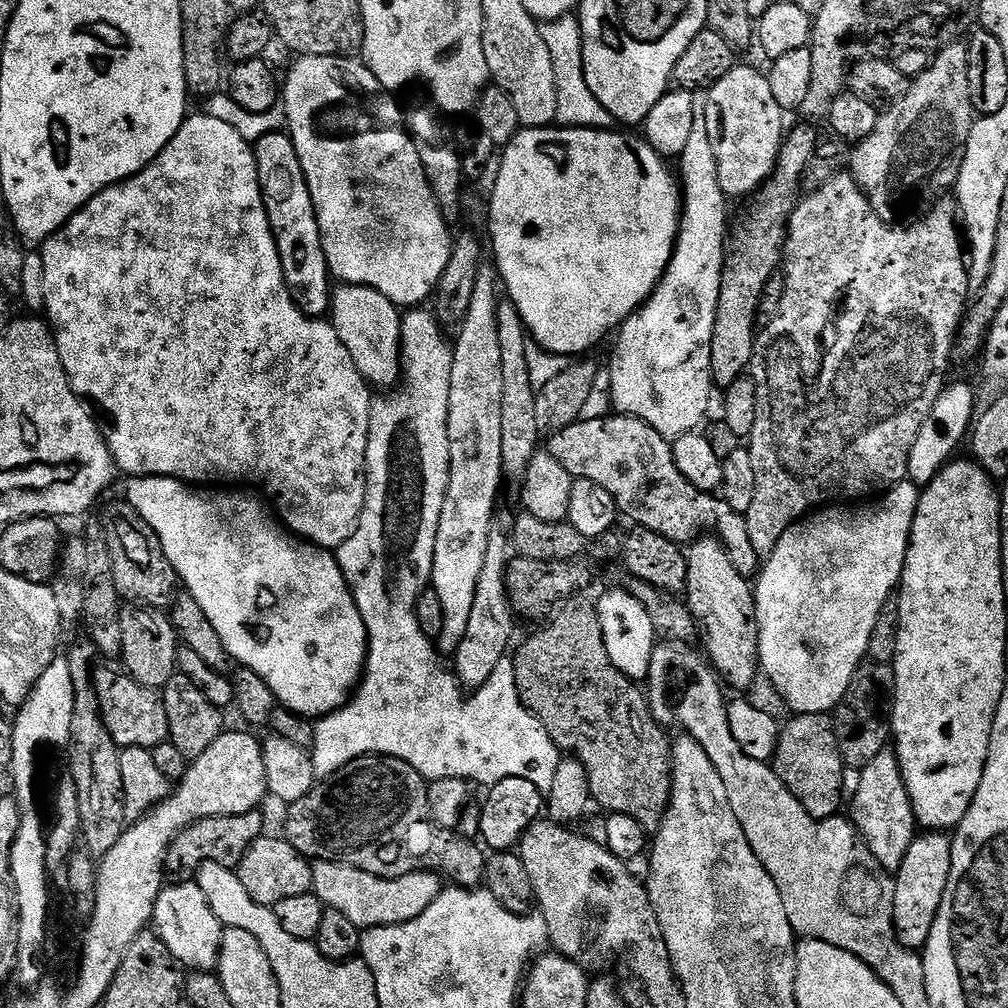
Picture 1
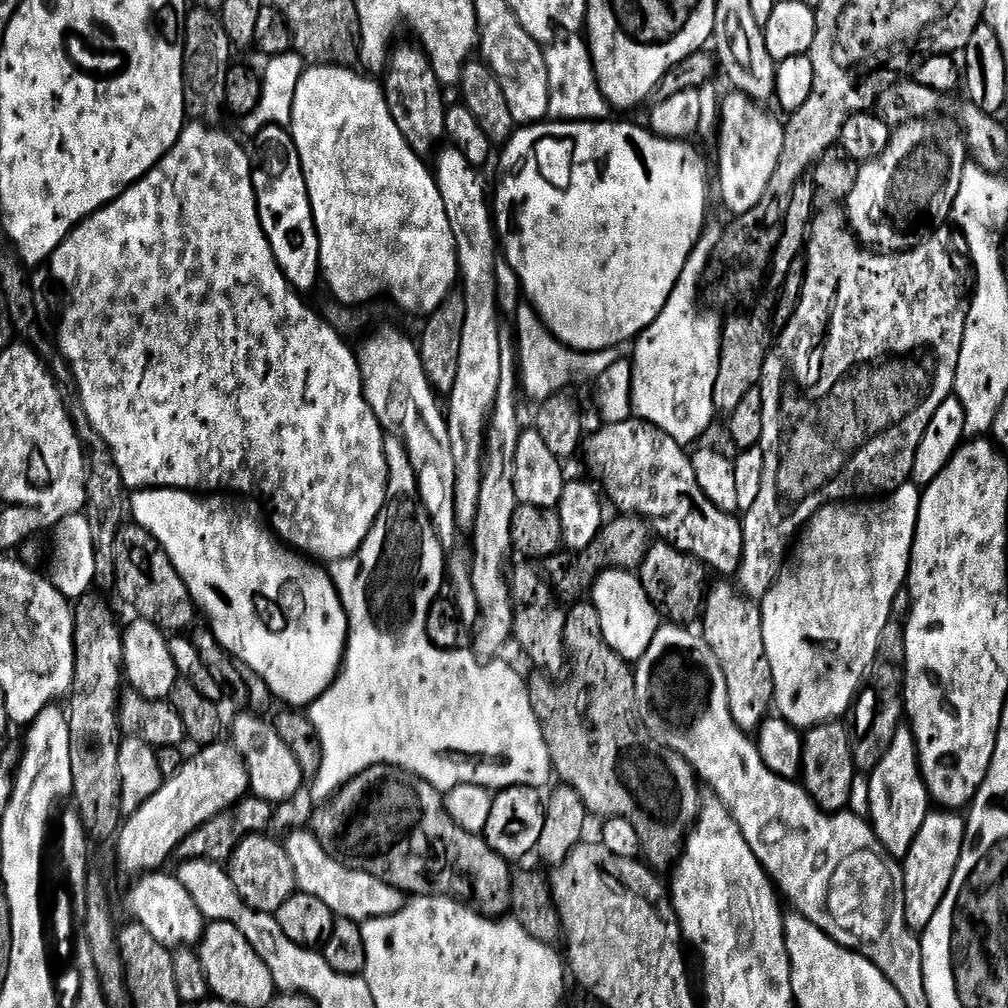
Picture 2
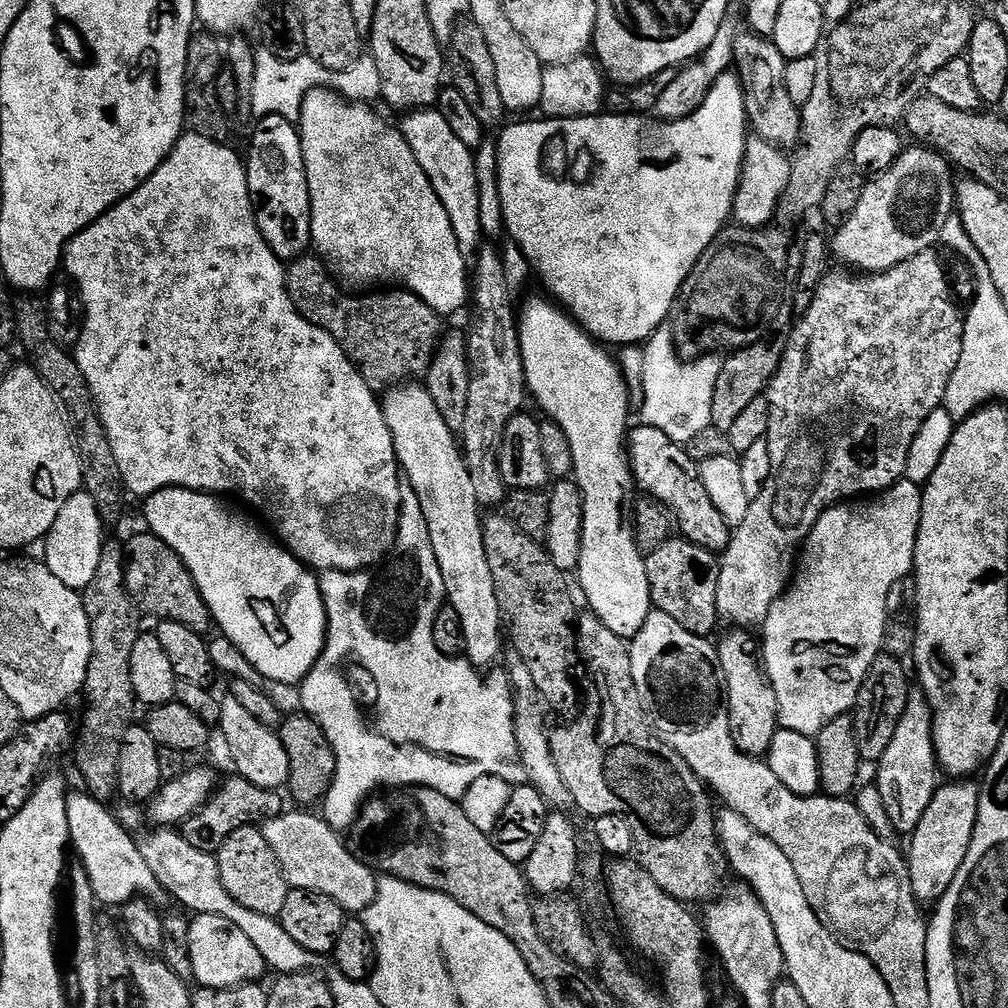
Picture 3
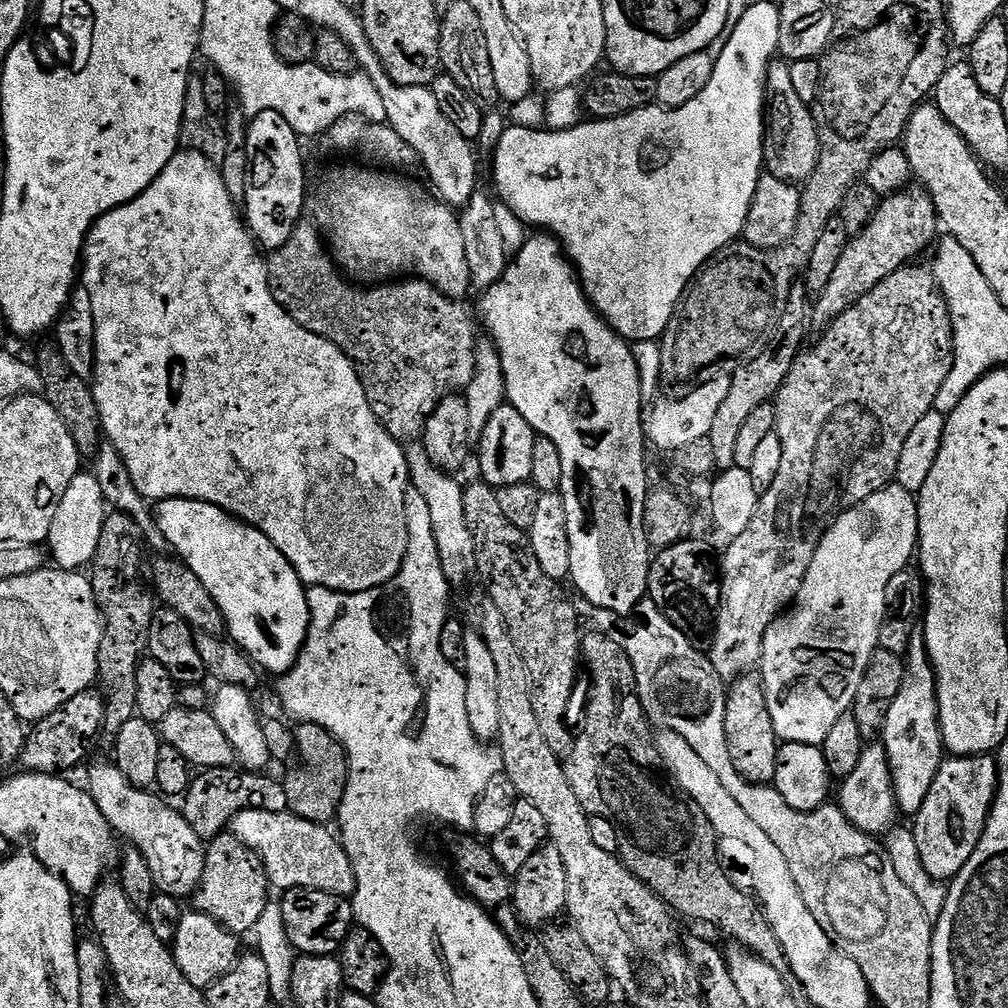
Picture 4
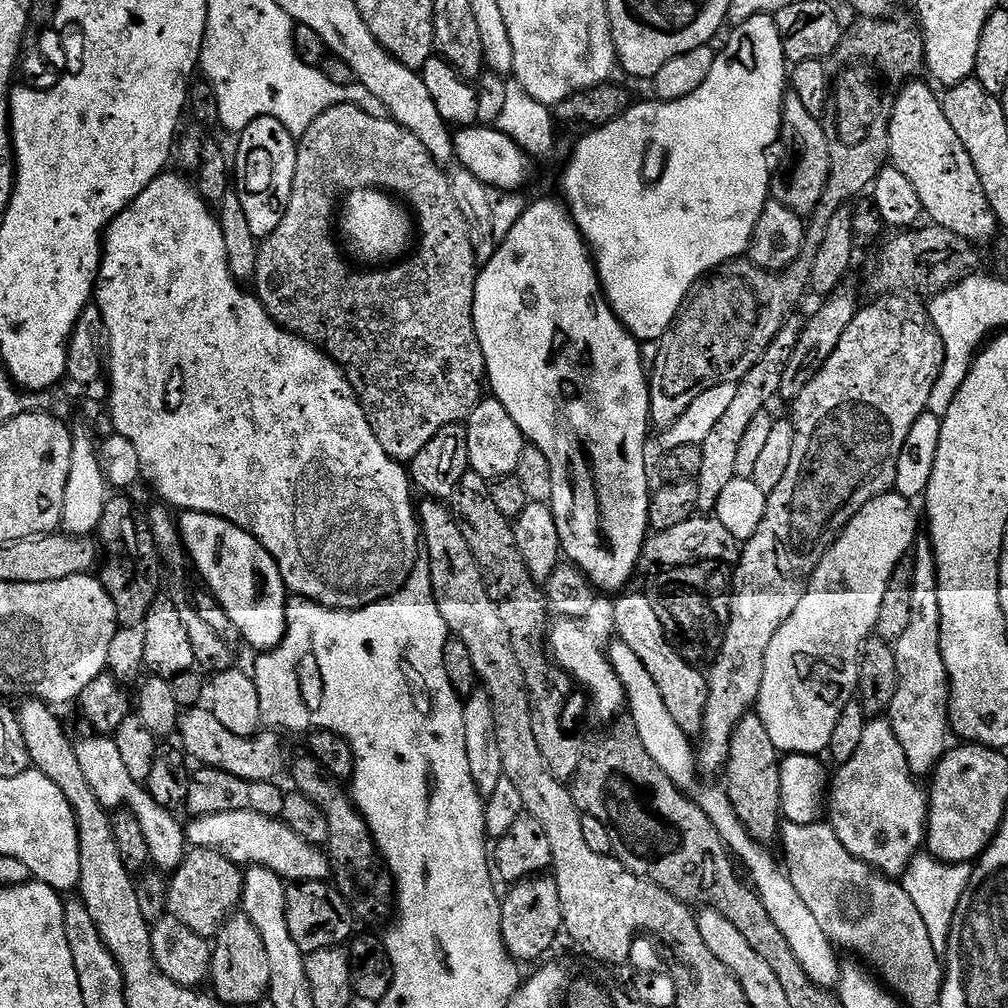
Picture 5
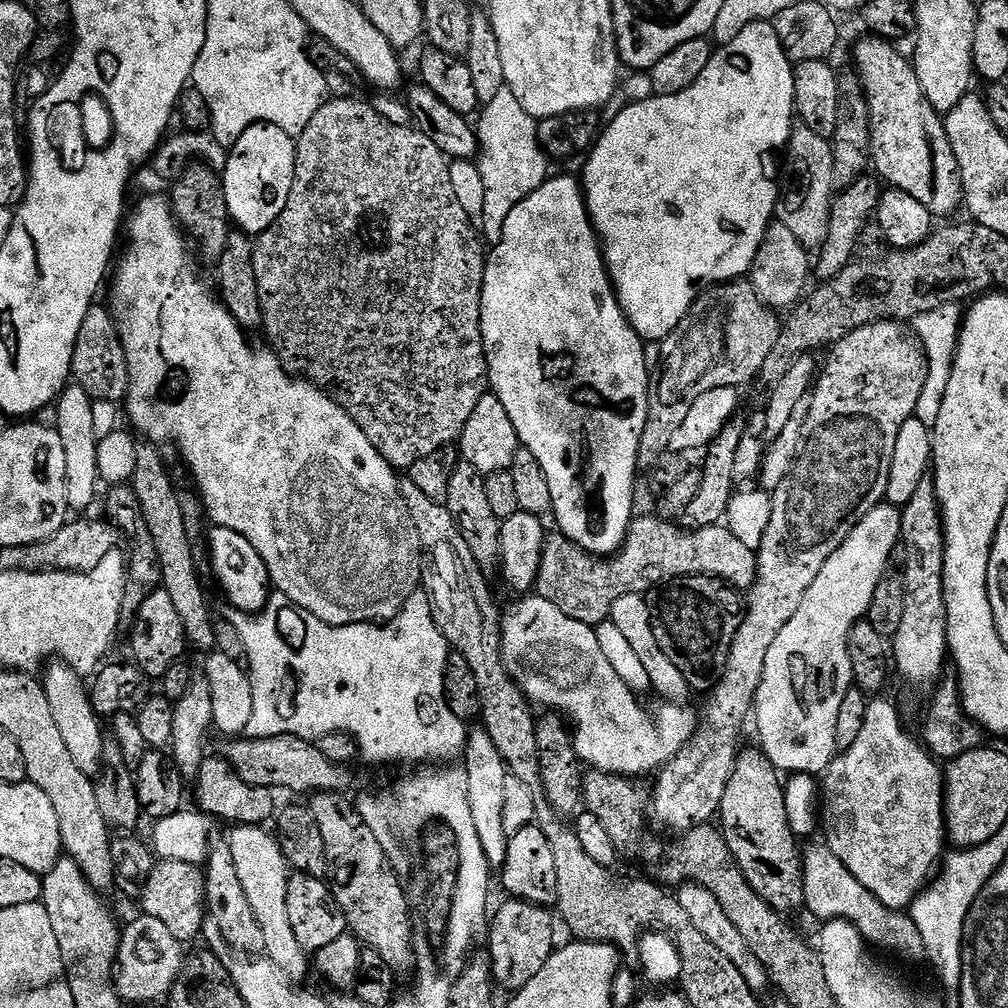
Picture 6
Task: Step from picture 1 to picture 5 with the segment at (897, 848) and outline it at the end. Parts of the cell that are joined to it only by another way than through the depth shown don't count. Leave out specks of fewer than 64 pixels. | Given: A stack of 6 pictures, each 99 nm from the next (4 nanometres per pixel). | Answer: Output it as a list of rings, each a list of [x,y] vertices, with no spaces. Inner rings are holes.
[[[917,535],[912,565],[914,590],[910,594],[910,626],[906,626],[902,638],[894,642],[898,662],[898,690],[894,694],[894,702],[887,710],[886,719],[891,722],[898,742],[902,742],[902,754],[906,754],[912,775],[924,778],[924,775],[927,777],[935,773],[936,765],[950,747],[948,675],[940,649],[942,614],[938,606],[936,557],[932,554],[932,541],[927,535]]]

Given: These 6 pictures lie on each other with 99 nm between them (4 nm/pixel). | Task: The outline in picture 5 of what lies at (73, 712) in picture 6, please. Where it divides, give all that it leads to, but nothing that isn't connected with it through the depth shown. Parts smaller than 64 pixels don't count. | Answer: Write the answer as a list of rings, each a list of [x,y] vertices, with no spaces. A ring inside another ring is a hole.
[[[89,734],[85,740],[75,741],[78,754],[78,766],[82,775],[94,790],[94,798],[109,810],[116,810],[123,806],[134,814],[138,826],[142,826],[142,835],[146,838],[148,859],[161,873],[171,874],[176,871],[186,855],[186,828],[175,820],[169,809],[158,806],[154,798],[148,793],[147,787],[141,781],[130,778],[126,765],[122,762],[115,739],[107,735]]]

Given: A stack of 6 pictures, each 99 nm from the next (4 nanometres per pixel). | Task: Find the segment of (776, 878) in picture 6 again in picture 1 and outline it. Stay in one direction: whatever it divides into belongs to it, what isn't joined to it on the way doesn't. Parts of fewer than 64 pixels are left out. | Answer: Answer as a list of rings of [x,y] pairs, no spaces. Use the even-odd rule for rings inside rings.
[[[704,534],[687,545],[686,578],[686,603],[696,619],[698,640],[704,643],[703,651],[707,659],[729,689],[750,687],[761,666],[756,594],[749,577],[738,574],[720,539],[712,534]]]

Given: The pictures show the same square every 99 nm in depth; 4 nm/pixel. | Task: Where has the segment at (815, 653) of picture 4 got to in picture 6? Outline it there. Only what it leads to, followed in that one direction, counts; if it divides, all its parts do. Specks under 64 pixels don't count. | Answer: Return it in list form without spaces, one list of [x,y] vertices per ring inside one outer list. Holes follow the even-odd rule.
[[[885,502],[878,505],[874,510],[870,510],[870,514],[866,514],[866,518],[862,518],[862,522],[858,522],[858,526],[854,526],[854,530],[850,530],[850,538],[846,538],[846,542],[842,542],[842,546],[838,546],[838,550],[834,550],[834,554],[830,554],[830,558],[822,566],[822,570],[818,570],[818,578],[814,578],[810,590],[806,590],[806,598],[802,598],[802,606],[798,606],[798,610],[794,613],[794,618],[790,618],[790,622],[786,622],[786,626],[782,626],[782,634],[778,634],[778,638],[774,638],[774,646],[770,646],[770,650],[766,654],[766,670],[762,674],[762,682],[756,695],[754,720],[756,716],[756,732],[760,735],[761,744],[759,744],[759,747],[764,755],[768,757],[768,761],[774,765],[776,771],[781,774],[805,772],[808,776],[819,777],[830,767],[832,761],[838,755],[836,746],[838,710],[842,706],[842,698],[846,698],[846,694],[854,686],[852,663],[848,653],[848,635],[854,625],[867,617],[870,610],[870,602],[874,598],[874,590],[878,590],[880,581],[884,579],[889,571],[888,559],[891,558],[892,551],[895,548],[897,551],[898,545],[902,540],[900,535],[900,514],[901,509],[897,505]]]

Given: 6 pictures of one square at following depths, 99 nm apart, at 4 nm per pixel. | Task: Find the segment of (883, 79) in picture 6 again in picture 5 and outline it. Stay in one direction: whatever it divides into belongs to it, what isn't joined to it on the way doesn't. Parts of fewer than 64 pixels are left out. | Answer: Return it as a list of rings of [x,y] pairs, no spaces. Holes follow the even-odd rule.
[[[908,82],[904,88],[895,93],[892,101],[892,116],[888,119],[888,158],[891,167],[897,168],[902,175],[910,178],[910,186],[918,193],[922,202],[927,219],[935,227],[945,228],[962,238],[973,242],[988,240],[998,230],[995,215],[987,204],[986,194],[983,193],[982,184],[975,172],[974,164],[970,160],[970,154],[966,147],[955,134],[952,125],[941,104],[941,97],[935,96],[924,84]]]

